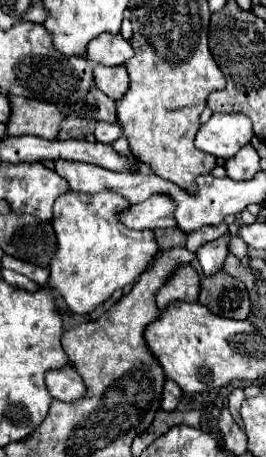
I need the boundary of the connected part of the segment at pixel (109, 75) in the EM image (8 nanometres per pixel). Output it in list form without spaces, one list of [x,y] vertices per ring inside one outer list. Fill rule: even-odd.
[[[97,65],[93,71],[93,79],[95,79],[95,87],[115,101],[119,101],[129,89],[129,77],[125,65],[117,65],[115,69]]]

